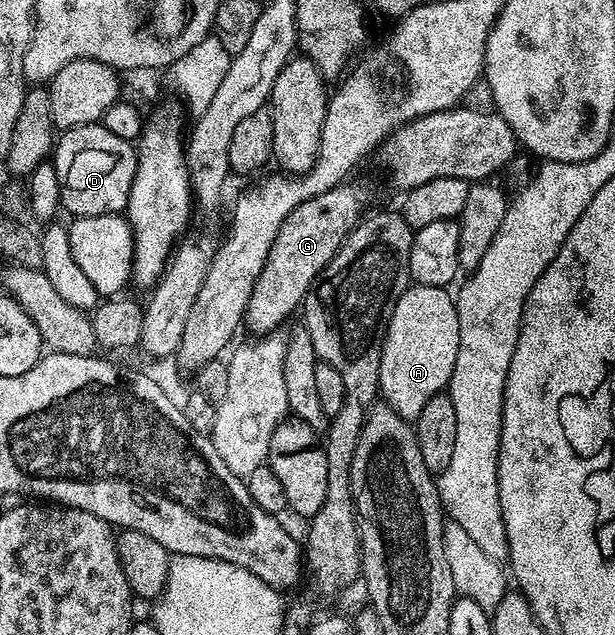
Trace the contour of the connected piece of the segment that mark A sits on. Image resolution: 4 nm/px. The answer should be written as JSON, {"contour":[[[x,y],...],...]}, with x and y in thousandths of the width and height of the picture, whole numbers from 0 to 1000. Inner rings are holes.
{"contour":[[[663,449],[646,474],[623,532],[620,581],[616,583],[616,622],[654,660],[673,663],[685,644],[707,620],[732,605],[746,548],[746,507],[735,460],[725,452]]]}

